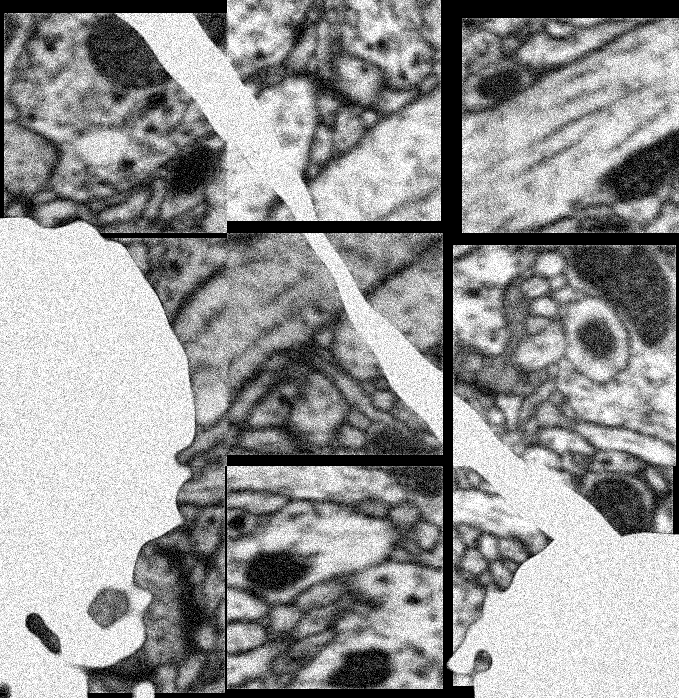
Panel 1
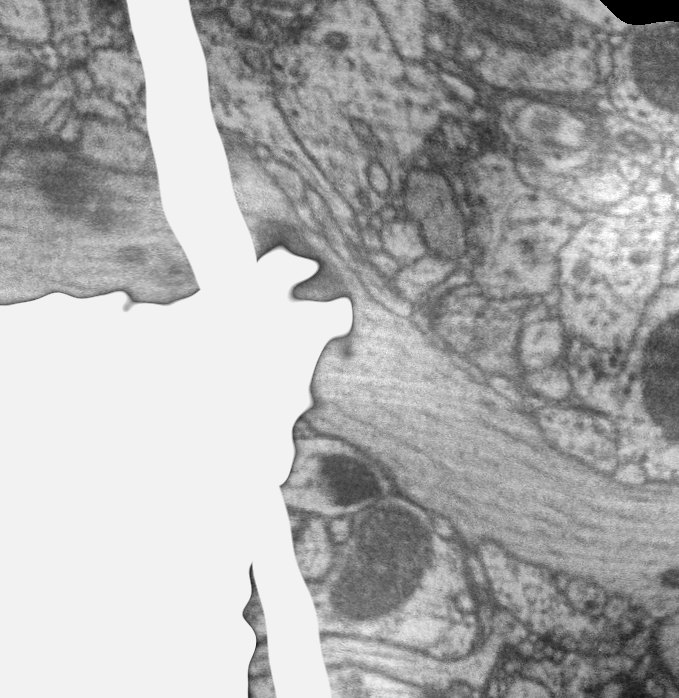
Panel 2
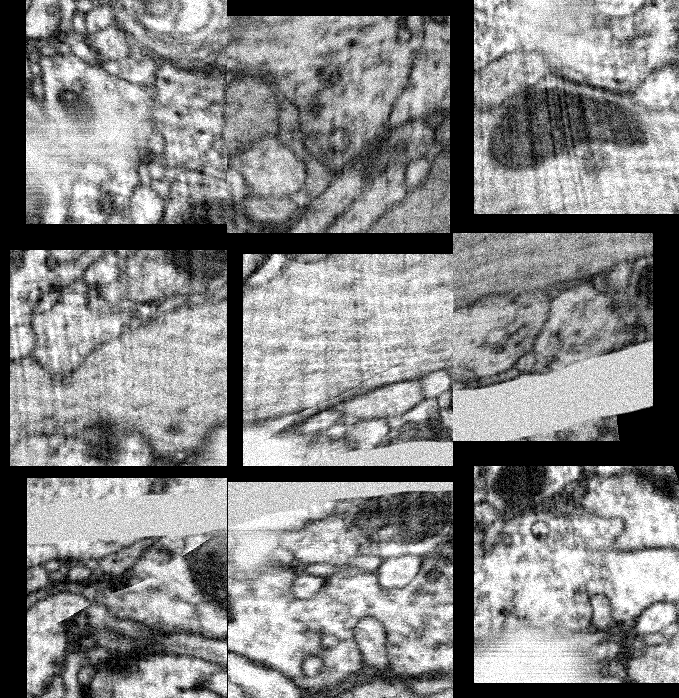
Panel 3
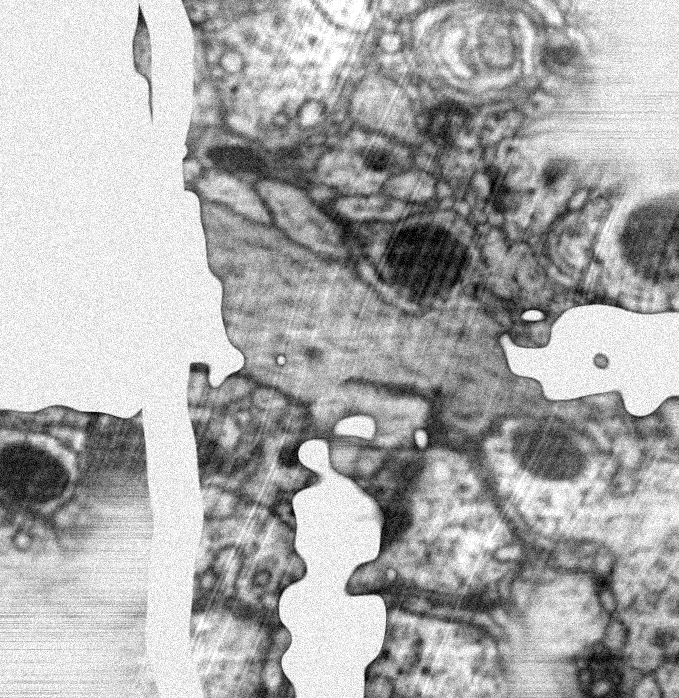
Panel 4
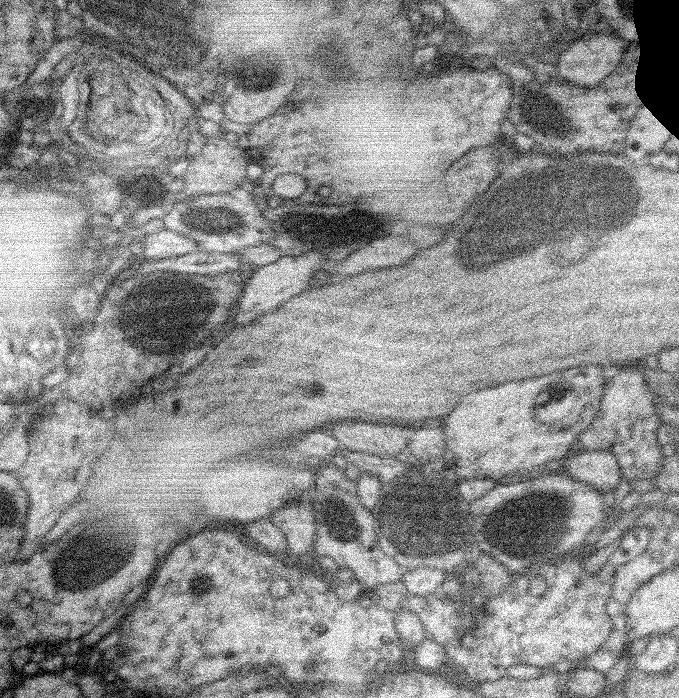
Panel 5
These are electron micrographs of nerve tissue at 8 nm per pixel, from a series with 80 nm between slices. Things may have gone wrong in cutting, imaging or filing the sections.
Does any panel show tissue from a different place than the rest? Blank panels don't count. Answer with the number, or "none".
1

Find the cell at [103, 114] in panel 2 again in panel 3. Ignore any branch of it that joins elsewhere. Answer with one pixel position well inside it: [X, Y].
[616, 60]

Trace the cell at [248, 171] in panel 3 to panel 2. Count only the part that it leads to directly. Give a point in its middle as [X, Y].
[404, 242]

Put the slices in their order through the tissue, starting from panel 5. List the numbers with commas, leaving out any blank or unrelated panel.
5, 4, 3, 2

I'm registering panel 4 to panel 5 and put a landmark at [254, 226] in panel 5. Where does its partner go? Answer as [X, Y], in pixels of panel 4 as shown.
[344, 161]

